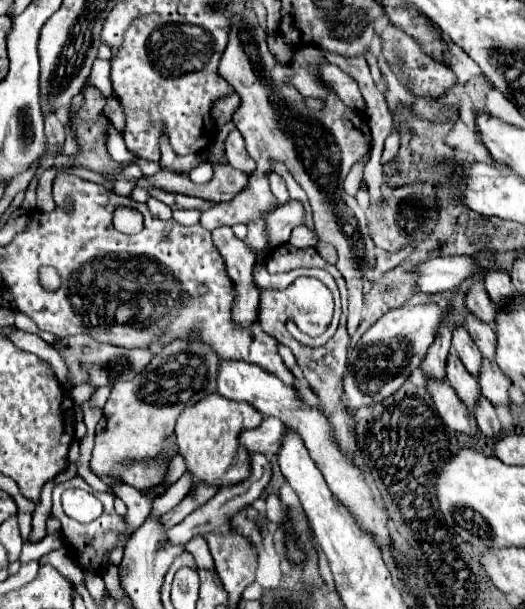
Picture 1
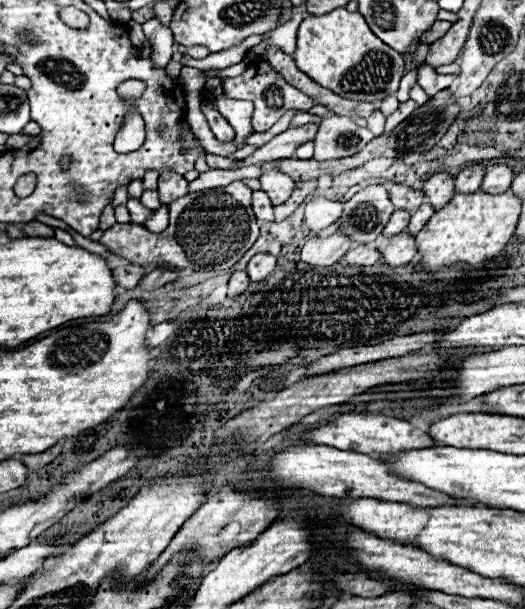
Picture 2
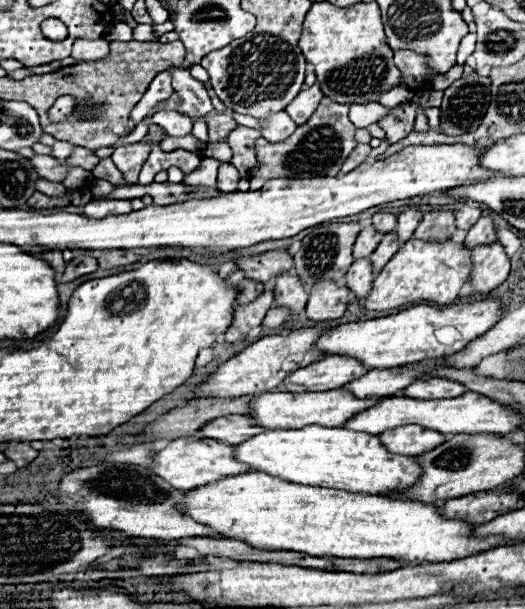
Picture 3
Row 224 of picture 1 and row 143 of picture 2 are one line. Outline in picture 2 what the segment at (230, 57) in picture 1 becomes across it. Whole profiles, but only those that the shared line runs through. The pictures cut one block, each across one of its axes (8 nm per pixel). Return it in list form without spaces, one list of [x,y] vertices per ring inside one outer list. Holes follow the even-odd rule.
[[[328,116],[320,122],[314,138],[316,160],[338,160],[360,152],[374,138],[368,128],[358,128],[348,116]]]

